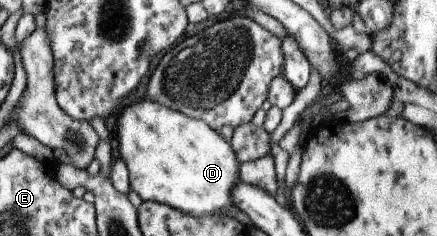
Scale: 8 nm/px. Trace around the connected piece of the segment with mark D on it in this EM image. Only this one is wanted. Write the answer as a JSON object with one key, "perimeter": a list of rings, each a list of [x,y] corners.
{"perimeter":[[[144,98],[140,102],[135,102],[125,106],[118,112],[116,118],[116,138],[117,138],[117,152],[120,154],[121,160],[125,163],[128,170],[128,183],[130,190],[133,190],[142,201],[155,201],[158,203],[165,203],[170,207],[176,208],[181,212],[187,213],[194,217],[203,215],[225,215],[226,208],[233,207],[230,199],[230,188],[239,182],[238,180],[238,160],[235,158],[234,152],[231,150],[230,144],[223,140],[218,132],[211,130],[205,122],[201,119],[192,119],[185,116],[182,112],[167,108],[162,104],[153,102]]]}

